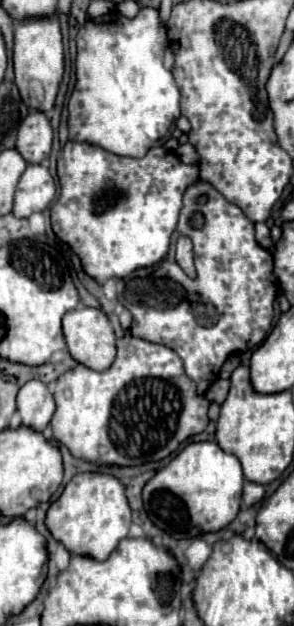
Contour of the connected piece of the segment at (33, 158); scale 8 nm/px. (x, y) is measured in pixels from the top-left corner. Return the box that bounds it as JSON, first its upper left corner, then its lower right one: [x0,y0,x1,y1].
[17,109,53,163]

